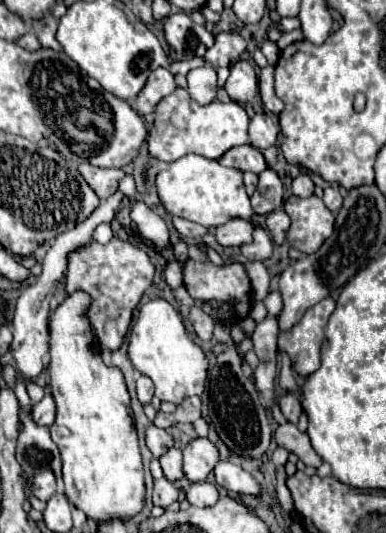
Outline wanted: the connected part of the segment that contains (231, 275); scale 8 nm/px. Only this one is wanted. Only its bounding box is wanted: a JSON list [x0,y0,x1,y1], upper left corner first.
[184,259,252,321]

